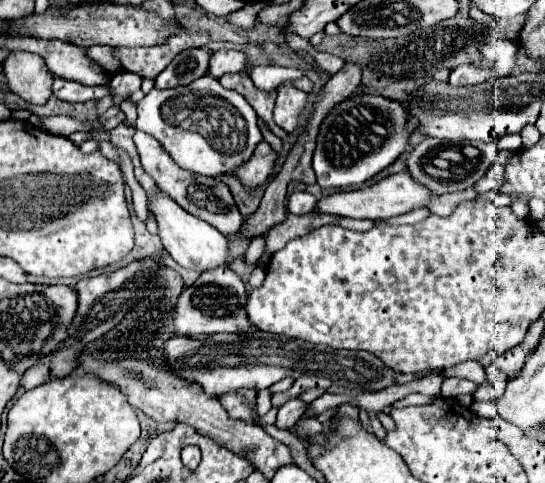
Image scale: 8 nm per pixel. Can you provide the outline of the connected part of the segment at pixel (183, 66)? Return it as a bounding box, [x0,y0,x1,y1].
[154,49,210,89]

